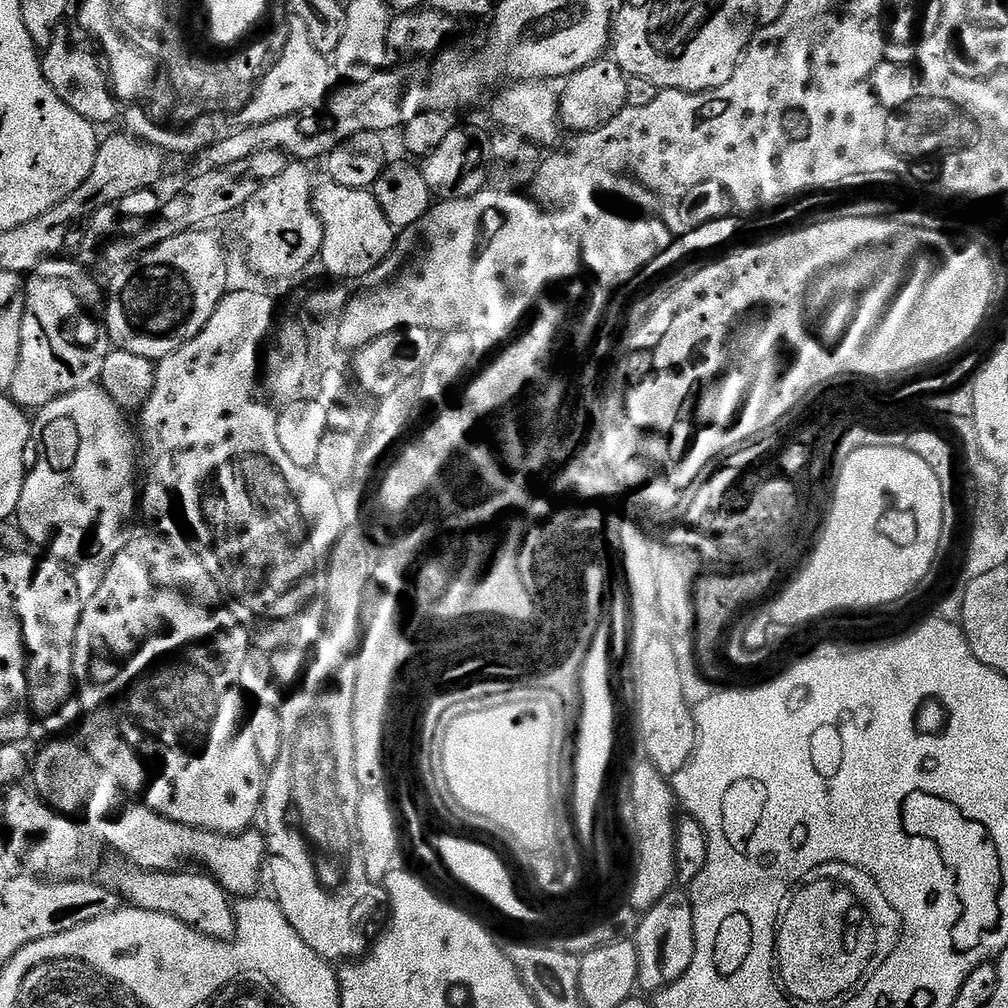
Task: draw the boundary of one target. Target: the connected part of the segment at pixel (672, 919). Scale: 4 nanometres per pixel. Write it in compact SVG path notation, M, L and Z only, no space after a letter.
M679 890L666 893L642 918L642 924L634 935L634 943L638 950L638 984L641 989L655 994L678 982L678 978L690 970L696 949L694 914L689 893Z

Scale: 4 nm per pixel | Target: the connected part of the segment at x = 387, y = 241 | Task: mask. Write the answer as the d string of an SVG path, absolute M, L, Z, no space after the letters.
M317 183L312 194L312 206L324 231L319 263L325 273L341 276L344 280L368 276L396 247L397 229L392 227L386 214L382 214L382 206L378 206L375 195L369 189L323 183Z

